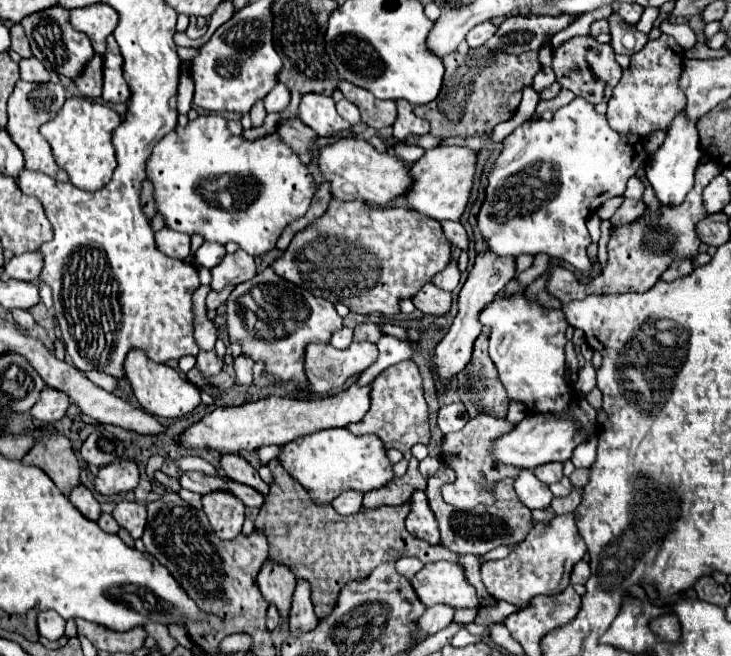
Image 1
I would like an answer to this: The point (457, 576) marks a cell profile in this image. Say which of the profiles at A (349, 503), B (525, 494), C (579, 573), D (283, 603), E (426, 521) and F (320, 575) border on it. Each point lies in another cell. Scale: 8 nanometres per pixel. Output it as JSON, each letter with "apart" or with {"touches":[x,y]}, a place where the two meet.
{"A":"apart","B":"apart","C":"apart","D":"apart","E":"apart","F":{"touches":[441,560]}}

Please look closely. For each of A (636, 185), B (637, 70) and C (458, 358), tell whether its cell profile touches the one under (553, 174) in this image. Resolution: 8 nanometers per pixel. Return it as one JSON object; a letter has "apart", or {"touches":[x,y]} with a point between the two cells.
{"A":{"touches":[627,184]},"B":{"touches":[615,129]},"C":{"touches":[500,254]}}

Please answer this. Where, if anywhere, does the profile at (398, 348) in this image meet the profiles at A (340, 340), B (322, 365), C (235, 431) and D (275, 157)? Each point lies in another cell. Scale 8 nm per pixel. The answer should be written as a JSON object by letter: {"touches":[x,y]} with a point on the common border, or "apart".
{"A":"apart","B":{"touches":[374,360]},"C":{"touches":[362,385]},"D":"apart"}

